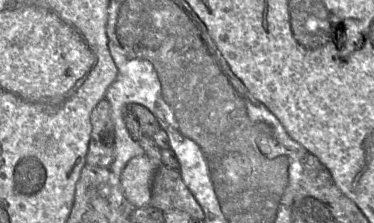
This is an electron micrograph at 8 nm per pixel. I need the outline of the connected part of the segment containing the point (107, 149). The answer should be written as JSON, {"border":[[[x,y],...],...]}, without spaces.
{"border":[[[106,99],[92,110],[90,121],[92,131],[86,163],[109,169],[114,161],[115,126],[111,118],[111,106]]]}

